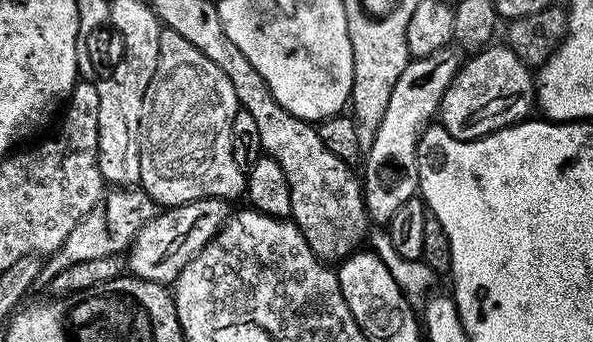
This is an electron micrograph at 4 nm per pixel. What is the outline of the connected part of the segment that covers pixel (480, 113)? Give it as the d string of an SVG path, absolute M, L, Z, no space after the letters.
M505 44L488 45L486 48L472 53L459 67L457 76L449 84L445 96L439 102L438 121L453 136L462 142L473 142L483 138L486 134L493 134L507 126L514 126L516 122L524 121L527 114L537 102L537 78L532 67L526 66L518 56Z

